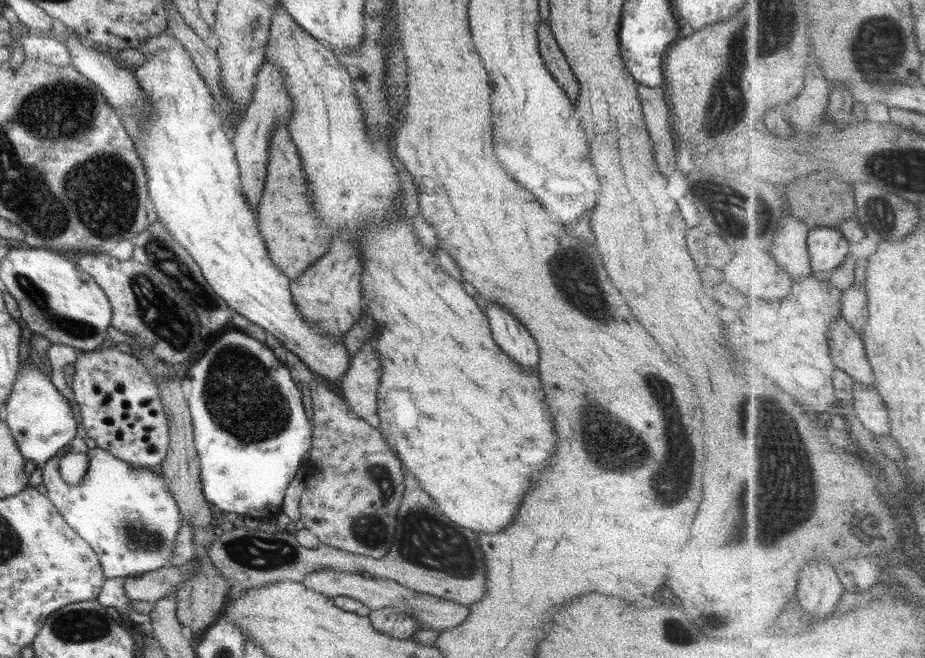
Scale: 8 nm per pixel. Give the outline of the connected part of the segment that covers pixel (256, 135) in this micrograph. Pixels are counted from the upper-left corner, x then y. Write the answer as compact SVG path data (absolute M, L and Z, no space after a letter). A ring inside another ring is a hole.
M264 62L257 72L256 88L254 88L251 101L247 104L237 129L231 136L236 162L240 169L241 191L256 215L267 175L269 138L276 125L287 124L291 110L291 98L289 92L284 89L280 71L271 62Z

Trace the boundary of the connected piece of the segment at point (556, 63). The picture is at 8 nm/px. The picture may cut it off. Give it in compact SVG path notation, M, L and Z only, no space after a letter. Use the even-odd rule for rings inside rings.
M540 19L537 33L539 51L548 72L550 72L554 80L560 84L568 98L574 103L579 96L579 83L569 62L565 59L564 54L562 54L548 21L544 23Z

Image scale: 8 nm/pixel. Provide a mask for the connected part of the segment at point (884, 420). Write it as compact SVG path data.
M857 382L855 395L855 414L864 427L877 436L892 434L893 424L889 406L882 394L876 390L876 386Z

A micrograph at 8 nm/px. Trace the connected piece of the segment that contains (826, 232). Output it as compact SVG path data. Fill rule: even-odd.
M814 227L810 231L809 247L813 270L830 275L857 251L840 227Z

